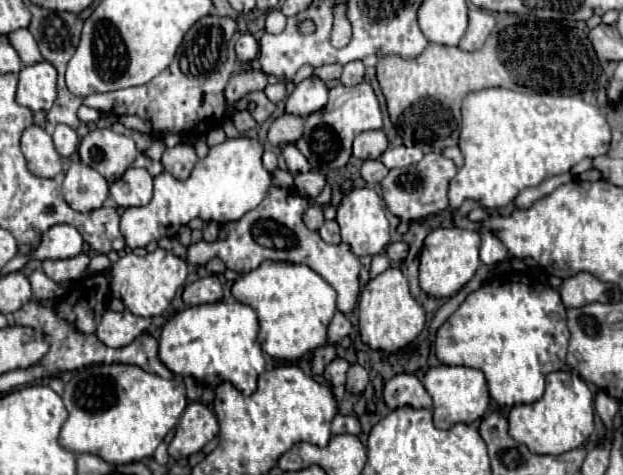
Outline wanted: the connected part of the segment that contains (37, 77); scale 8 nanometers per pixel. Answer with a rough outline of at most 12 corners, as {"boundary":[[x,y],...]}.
{"boundary":[[22,67],[16,101],[48,111],[56,99],[56,67]]}

